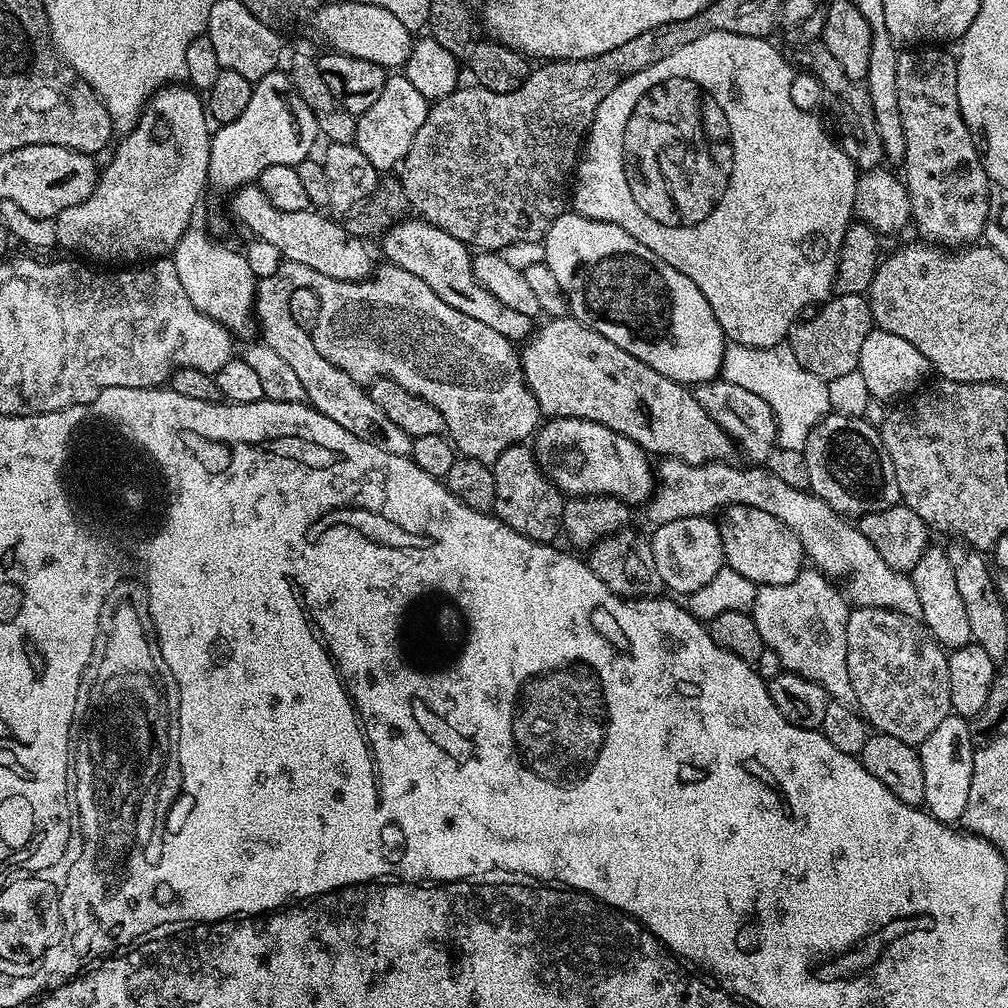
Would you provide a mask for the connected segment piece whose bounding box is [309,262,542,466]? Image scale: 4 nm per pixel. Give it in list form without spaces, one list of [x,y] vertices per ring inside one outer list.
[[[387,262],[381,263],[381,265],[381,268],[379,265],[371,277],[366,280],[339,280],[338,278],[326,278],[326,274],[312,273],[309,287],[318,294],[320,313],[316,319],[316,325],[310,331],[314,346],[318,346],[318,354],[322,354],[322,358],[326,358],[326,362],[334,362],[334,366],[338,366],[338,370],[346,370],[346,374],[350,374],[350,378],[354,378],[365,386],[371,385],[373,380],[385,378],[398,382],[400,386],[406,386],[406,390],[410,390],[412,394],[418,394],[420,398],[430,402],[430,406],[434,406],[434,410],[438,410],[438,414],[442,414],[447,435],[460,456],[469,456],[491,466],[498,458],[498,454],[502,454],[502,450],[515,444],[525,443],[542,423],[542,413],[538,402],[524,380],[522,356],[517,345],[513,341],[507,340],[502,334],[498,334],[498,330],[490,330],[490,326],[478,322],[478,318],[470,318],[470,314],[462,314],[462,310],[454,310],[454,306],[450,306],[450,302],[438,298],[438,294],[434,294],[434,290],[430,290],[430,286],[426,286],[426,282],[422,282],[422,278],[418,278],[410,270],[402,270],[397,264]]]

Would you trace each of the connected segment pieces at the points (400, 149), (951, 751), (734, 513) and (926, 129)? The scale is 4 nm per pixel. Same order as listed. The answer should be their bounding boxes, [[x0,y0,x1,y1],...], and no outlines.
[[356,74,430,169],[918,715,976,826],[718,504,806,586],[897,46,990,250]]

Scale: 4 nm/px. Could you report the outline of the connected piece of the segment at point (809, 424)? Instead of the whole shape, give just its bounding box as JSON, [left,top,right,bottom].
[722,343,831,452]

